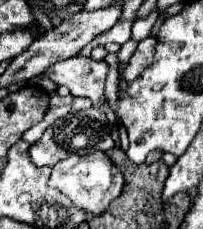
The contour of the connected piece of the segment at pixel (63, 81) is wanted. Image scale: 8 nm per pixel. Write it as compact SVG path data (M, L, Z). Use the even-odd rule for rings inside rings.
M77 55L51 65L43 75L55 81L57 85L69 87L71 95L83 95L91 99L93 107L105 113L105 109L109 107L105 95L107 69L109 65L105 61L93 61L89 57Z

